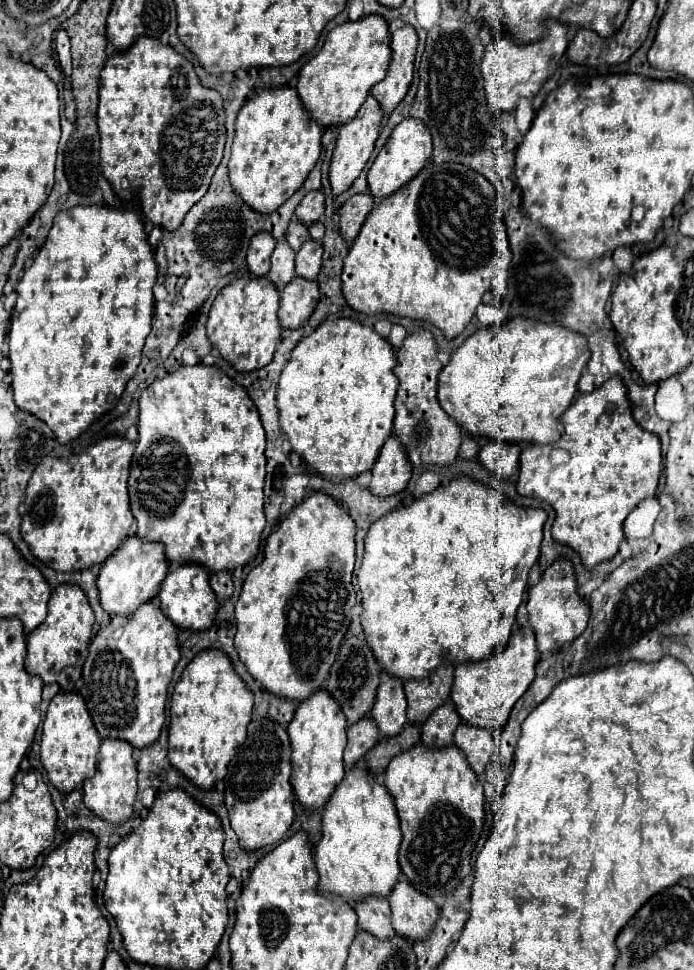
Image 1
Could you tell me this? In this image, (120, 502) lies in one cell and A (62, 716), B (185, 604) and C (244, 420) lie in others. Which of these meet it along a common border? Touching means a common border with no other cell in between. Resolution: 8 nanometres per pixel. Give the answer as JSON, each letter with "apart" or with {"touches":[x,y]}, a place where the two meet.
{"A":"apart","B":"apart","C":{"touches":[127,483]}}

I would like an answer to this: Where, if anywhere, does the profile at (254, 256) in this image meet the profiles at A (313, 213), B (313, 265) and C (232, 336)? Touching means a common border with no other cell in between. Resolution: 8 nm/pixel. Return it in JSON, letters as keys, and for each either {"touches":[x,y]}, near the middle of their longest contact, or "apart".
{"A":"apart","B":"apart","C":{"touches":[256,276]}}

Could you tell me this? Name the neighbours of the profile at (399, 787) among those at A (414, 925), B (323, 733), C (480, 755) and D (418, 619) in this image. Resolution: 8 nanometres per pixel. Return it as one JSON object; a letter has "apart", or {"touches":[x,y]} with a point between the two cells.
{"A":{"touches":[416,888]},"B":"apart","C":{"touches":[467,760]},"D":"apart"}

